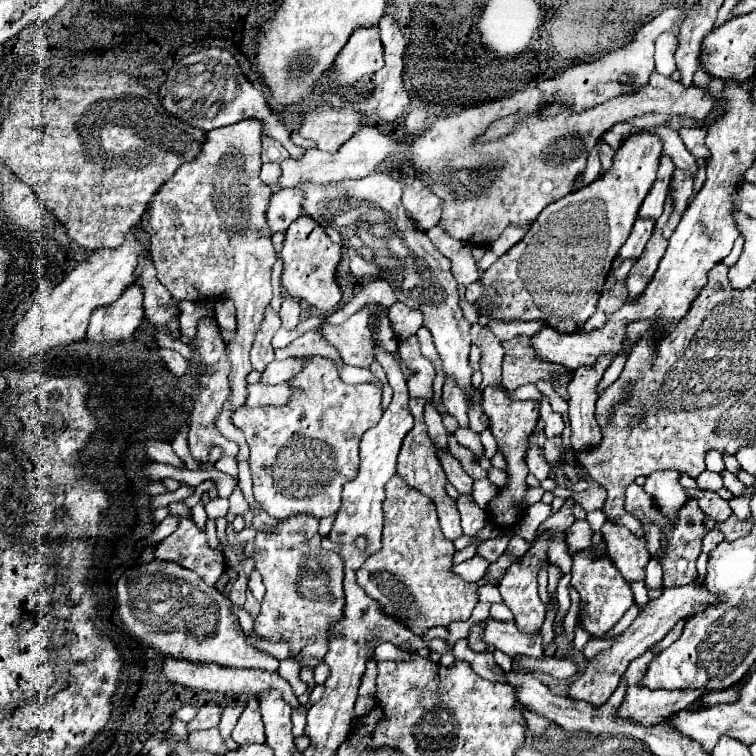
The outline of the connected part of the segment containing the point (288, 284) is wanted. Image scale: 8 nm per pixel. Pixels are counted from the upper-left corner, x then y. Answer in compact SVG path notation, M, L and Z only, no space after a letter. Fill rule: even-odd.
M300 215L286 229L284 247L280 253L282 261L284 261L284 273L282 273L284 293L298 297L298 299L304 299L308 305L318 309L322 315L330 315L342 299L340 289L334 281L336 265L338 265L340 255L342 255L340 251L342 251L342 247L338 247L336 243L330 241L326 231L322 231L320 223L314 223L314 219L310 219L308 215Z

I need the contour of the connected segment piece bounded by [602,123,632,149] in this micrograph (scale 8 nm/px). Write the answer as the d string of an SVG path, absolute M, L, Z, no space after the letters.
M622 123L622 125L616 125L616 127L610 127L610 131L606 131L606 135L602 135L602 139L612 147L612 149L618 149L620 143L626 139L626 135L632 131L632 125L630 123Z

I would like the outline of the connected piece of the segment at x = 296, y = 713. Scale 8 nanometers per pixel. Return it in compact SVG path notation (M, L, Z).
M294 709L292 711L292 723L294 723L292 733L296 737L302 737L304 735L304 729L306 729L306 709Z

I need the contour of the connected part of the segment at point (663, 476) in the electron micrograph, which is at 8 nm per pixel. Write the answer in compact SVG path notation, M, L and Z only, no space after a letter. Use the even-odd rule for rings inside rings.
M656 471L644 483L644 491L652 495L658 511L670 521L678 517L680 507L688 501L684 487L678 485L678 475L678 471Z

